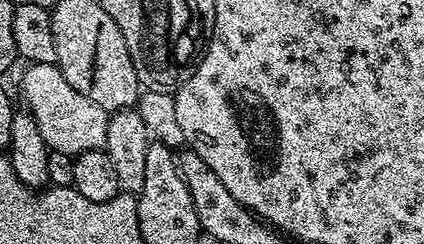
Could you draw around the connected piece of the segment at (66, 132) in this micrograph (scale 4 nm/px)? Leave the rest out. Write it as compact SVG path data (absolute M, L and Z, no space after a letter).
M30 63L25 68L26 70L22 73L22 97L26 100L25 108L32 115L32 119L36 121L40 135L44 135L46 148L71 155L83 153L85 150L103 148L106 144L107 110L92 103L92 99L88 99L88 95L80 95L80 91L76 91L76 87L72 87L72 83L68 83L68 79L64 79L64 75L58 70L57 65Z

